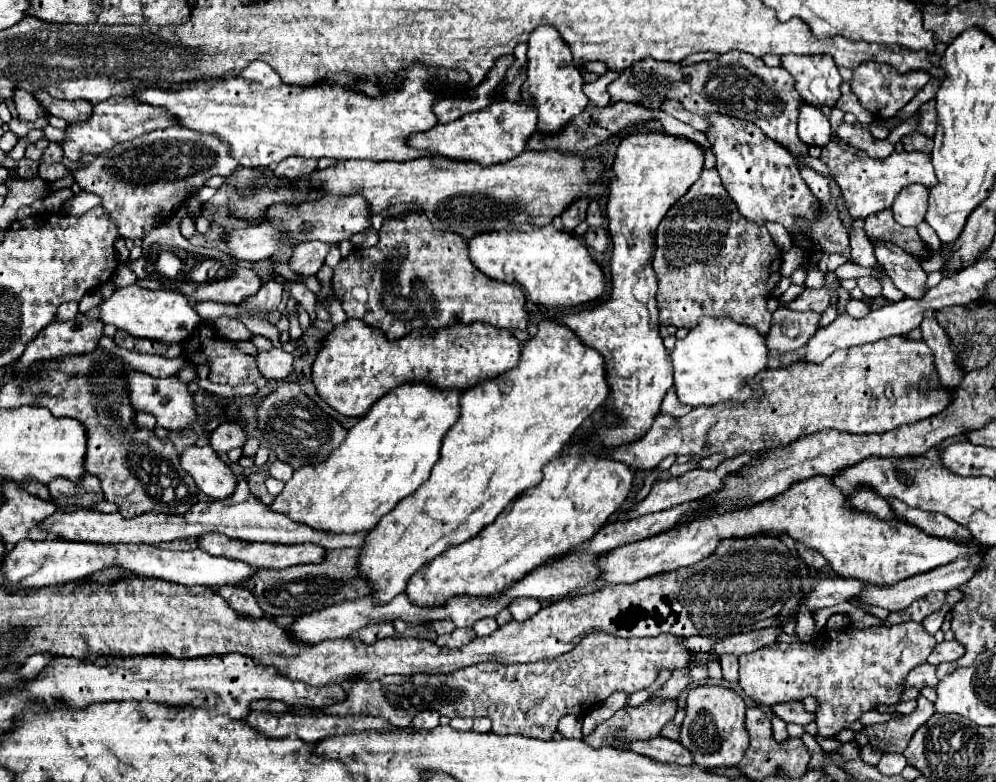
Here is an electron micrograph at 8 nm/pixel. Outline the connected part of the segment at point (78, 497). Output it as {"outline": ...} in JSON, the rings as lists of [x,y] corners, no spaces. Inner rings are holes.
{"outline":[[[91,474],[83,476],[83,480],[79,480],[79,484],[71,484],[71,480],[55,480],[51,484],[47,484],[51,498],[55,498],[55,506],[57,508],[65,508],[65,506],[83,506],[83,508],[91,508],[95,502],[103,500],[103,492],[99,486],[99,480]]]}

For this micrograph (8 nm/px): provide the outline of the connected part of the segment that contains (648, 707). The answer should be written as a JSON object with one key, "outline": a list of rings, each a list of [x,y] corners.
{"outline":[[[651,698],[643,702],[641,706],[627,706],[619,712],[615,712],[609,720],[601,722],[591,734],[587,734],[583,740],[593,746],[613,746],[611,740],[649,740],[653,736],[659,736],[661,728],[673,720],[677,712],[675,700],[663,700],[663,698]]]}

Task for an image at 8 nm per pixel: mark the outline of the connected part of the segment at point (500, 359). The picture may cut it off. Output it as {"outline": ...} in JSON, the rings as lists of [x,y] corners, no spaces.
{"outline":[[[347,320],[341,326],[335,326],[333,332],[327,334],[323,340],[323,350],[317,354],[313,364],[313,384],[317,388],[317,394],[339,414],[343,416],[365,416],[371,406],[383,398],[389,390],[395,386],[401,386],[405,382],[423,382],[441,390],[469,390],[475,384],[481,384],[483,380],[497,378],[509,368],[515,368],[519,364],[521,356],[521,342],[507,330],[495,328],[491,324],[457,324],[451,328],[443,328],[439,332],[421,330],[413,332],[401,340],[387,340],[379,330],[369,328],[367,324],[359,320]]]}

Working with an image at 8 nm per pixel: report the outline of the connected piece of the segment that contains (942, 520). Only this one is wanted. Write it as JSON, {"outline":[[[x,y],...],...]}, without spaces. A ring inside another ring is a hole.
{"outline":[[[889,500],[891,508],[901,516],[905,522],[915,524],[921,528],[925,534],[935,536],[935,538],[947,538],[947,540],[959,540],[959,542],[973,542],[971,532],[963,528],[961,524],[955,524],[951,518],[941,516],[941,514],[931,514],[919,508],[911,508],[899,500]]]}

